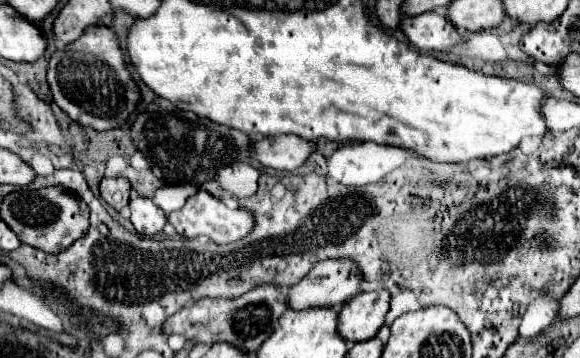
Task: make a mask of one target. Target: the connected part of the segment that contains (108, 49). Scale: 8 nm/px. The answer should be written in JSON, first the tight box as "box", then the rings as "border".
{"box":[48,26,140,132],"border":[[[92,26],[80,40],[66,44],[66,48],[52,54],[48,62],[48,84],[54,102],[78,124],[90,126],[98,132],[122,126],[130,114],[136,112],[140,92],[126,70],[122,50],[110,28]]]}

